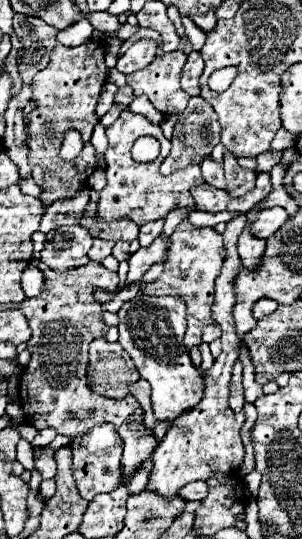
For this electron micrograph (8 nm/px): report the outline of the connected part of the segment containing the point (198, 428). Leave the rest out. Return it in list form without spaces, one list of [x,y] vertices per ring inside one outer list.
[[[235,213],[235,217],[227,223],[227,229],[223,233],[223,241],[225,241],[225,249],[227,249],[227,257],[221,269],[221,275],[215,281],[215,303],[213,303],[213,319],[221,325],[223,335],[221,335],[221,343],[223,343],[223,351],[221,355],[215,359],[213,367],[203,375],[205,379],[205,391],[203,391],[203,401],[199,401],[199,405],[195,405],[195,409],[183,413],[183,417],[175,419],[175,425],[169,427],[167,435],[163,437],[163,441],[157,445],[157,449],[153,451],[153,471],[149,475],[149,485],[153,491],[157,491],[159,495],[165,497],[173,497],[183,485],[187,485],[189,481],[195,479],[203,479],[207,481],[213,473],[231,473],[237,471],[239,465],[243,463],[243,455],[245,455],[245,447],[241,443],[241,427],[245,421],[245,415],[239,413],[235,415],[229,409],[229,379],[231,379],[231,369],[239,357],[239,337],[235,335],[235,327],[233,327],[233,317],[231,317],[231,307],[235,303],[235,293],[233,293],[233,279],[239,273],[239,265],[241,259],[237,255],[237,237],[241,233],[241,229],[245,227],[247,219],[245,213]]]

